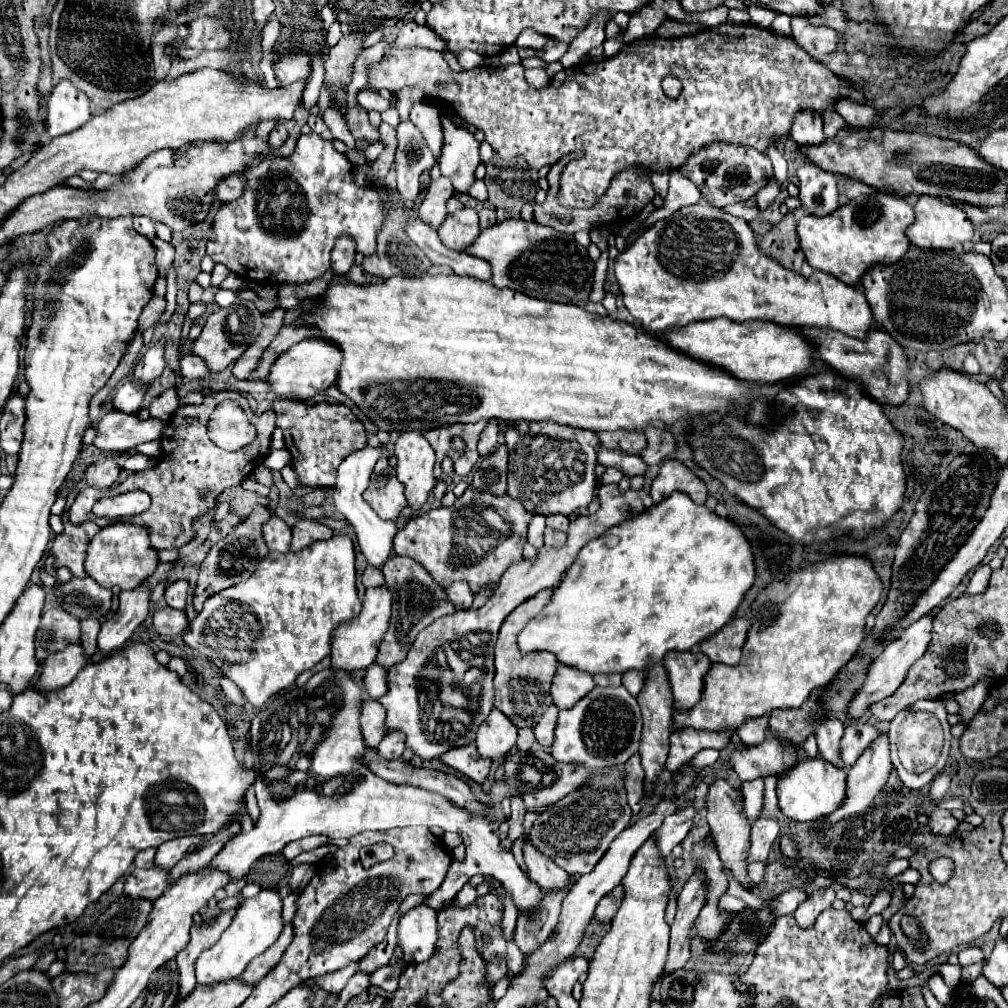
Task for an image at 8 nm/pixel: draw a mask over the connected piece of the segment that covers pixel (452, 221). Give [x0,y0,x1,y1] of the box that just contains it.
[437,208,479,252]

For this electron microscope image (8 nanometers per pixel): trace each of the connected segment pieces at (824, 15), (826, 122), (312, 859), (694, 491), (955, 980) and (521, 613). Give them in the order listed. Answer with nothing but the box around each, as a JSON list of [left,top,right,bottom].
[[807,4,847,32],[823,112,847,138],[291,845,337,867],[649,460,707,504],[936,963,961,988],[493,590,557,728]]

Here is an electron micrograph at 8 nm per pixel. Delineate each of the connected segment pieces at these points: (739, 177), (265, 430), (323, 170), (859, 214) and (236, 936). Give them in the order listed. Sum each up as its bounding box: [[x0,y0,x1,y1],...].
[[677,142,773,206],[103,390,275,550],[207,132,387,282],[797,192,915,286],[197,890,283,986]]

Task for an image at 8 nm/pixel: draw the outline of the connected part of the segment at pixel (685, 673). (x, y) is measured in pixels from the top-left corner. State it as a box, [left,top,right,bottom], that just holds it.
[663,652,711,710]

